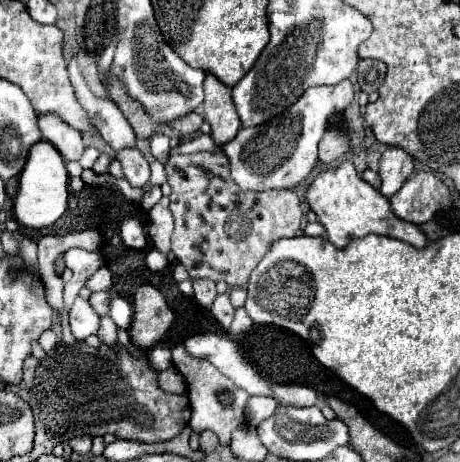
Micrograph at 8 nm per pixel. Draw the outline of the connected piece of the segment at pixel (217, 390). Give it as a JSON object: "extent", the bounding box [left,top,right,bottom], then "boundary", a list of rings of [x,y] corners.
{"extent":[172,348,250,446],"boundary":[[[172,348],[172,362],[174,362],[174,368],[178,372],[182,372],[182,376],[186,378],[188,400],[190,400],[190,408],[192,408],[192,418],[190,418],[188,426],[196,432],[212,430],[218,436],[220,444],[228,446],[230,432],[246,422],[244,404],[250,398],[250,394],[244,394],[244,390],[236,388],[208,360],[202,360],[202,358],[196,358],[196,356],[188,354],[186,348]]]}

